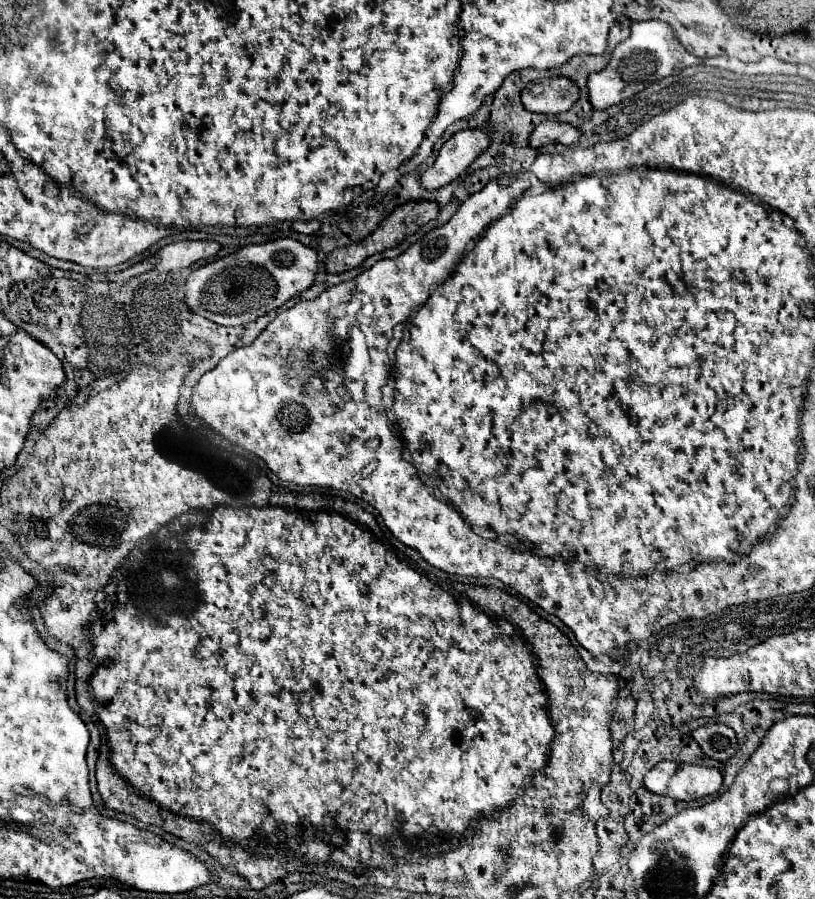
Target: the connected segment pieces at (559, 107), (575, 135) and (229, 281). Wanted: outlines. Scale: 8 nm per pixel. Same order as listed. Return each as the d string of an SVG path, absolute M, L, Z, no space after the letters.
M546 78L526 84L522 104L528 112L560 114L572 108L578 98L578 88L568 78Z
M542 122L534 128L532 136L530 136L530 146L534 150L548 146L548 144L564 144L564 146L572 146L576 144L580 138L580 132L570 126L570 124L562 124L562 122Z
M278 238L278 240L266 242L266 244L246 246L246 248L238 250L236 254L224 256L216 262L210 262L210 264L196 268L186 280L184 302L190 310L194 310L196 314L200 314L206 320L212 320L220 326L242 326L242 324L254 322L256 318L268 314L270 310L278 310L290 298L308 290L314 282L316 270L318 270L316 250L312 250L312 248L308 248L292 238Z

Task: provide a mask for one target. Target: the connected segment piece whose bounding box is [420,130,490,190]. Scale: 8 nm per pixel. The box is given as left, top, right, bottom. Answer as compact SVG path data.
M460 130L460 132L456 132L440 148L434 166L430 166L422 174L420 184L426 190L438 190L442 186L448 186L476 160L476 156L480 152L486 150L488 144L490 144L490 136L482 130Z

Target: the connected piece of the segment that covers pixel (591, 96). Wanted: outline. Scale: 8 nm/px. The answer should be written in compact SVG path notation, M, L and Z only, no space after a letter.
M658 20L634 22L630 38L620 42L614 48L608 66L604 70L588 76L588 100L590 100L592 108L606 110L606 108L620 104L622 100L632 98L634 94L642 92L652 82L666 78L666 76L674 74L676 70L684 70L684 68L696 66L696 64L702 64L702 60L684 50L684 46L676 40L676 36L668 24L658 22Z

